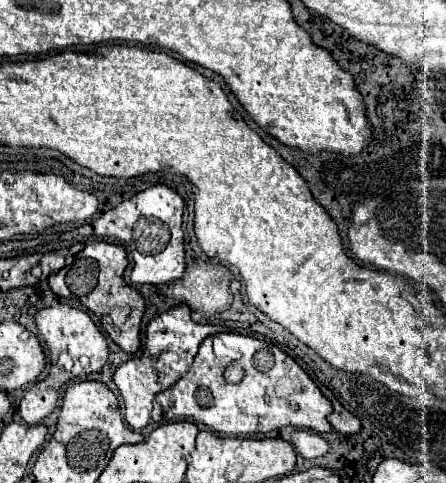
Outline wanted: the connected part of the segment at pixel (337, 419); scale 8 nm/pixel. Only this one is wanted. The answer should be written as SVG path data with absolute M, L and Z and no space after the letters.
M332 399L332 405L334 405L334 411L332 415L328 417L330 419L330 425L342 433L342 435L352 435L352 433L358 433L360 431L360 419L356 415L352 415L342 403L338 403L336 399Z

